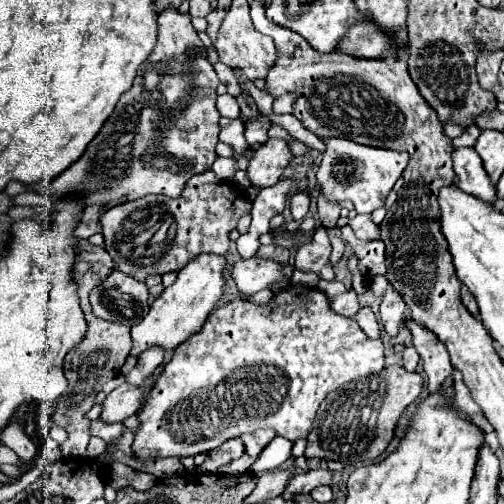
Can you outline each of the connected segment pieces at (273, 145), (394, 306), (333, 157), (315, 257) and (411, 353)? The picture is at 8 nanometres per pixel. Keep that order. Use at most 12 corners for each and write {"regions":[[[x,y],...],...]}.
{"regions":[[[271,138],[247,166],[253,186],[279,182],[293,158],[283,140]],[[391,288],[381,302],[381,322],[389,338],[401,328],[407,310],[403,298]],[[325,140],[321,194],[385,206],[407,154]],[[319,226],[295,256],[295,270],[335,280],[331,242]],[[411,346],[403,350],[403,368],[415,372],[419,354]]]}

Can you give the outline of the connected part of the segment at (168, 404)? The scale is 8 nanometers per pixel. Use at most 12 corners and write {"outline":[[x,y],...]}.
{"outline":[[289,284],[211,312],[145,408],[139,460],[307,436],[383,342]]}

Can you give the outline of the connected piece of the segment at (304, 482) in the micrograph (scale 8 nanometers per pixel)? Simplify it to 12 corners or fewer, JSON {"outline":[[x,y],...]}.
{"outline":[[329,470],[301,472],[287,484],[287,500],[333,484]]}

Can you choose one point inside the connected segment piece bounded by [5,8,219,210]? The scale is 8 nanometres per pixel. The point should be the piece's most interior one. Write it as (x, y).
(153, 144)

